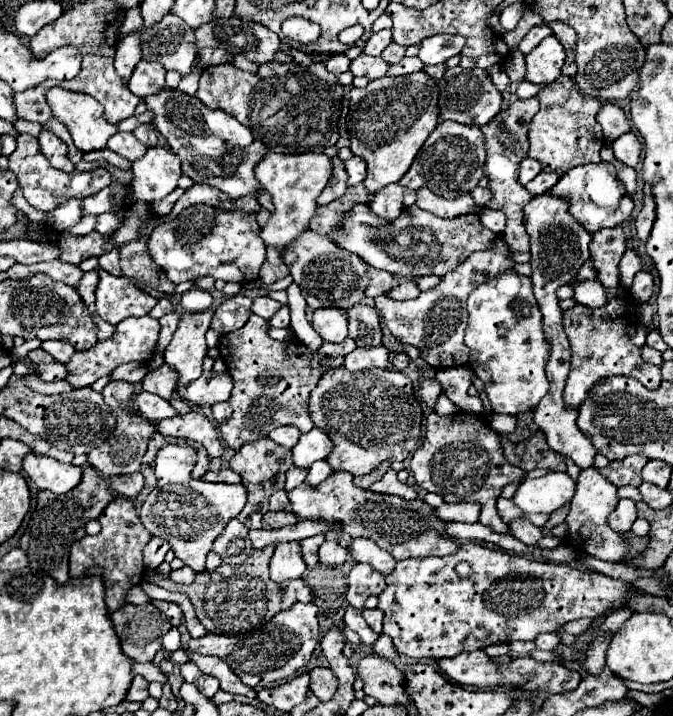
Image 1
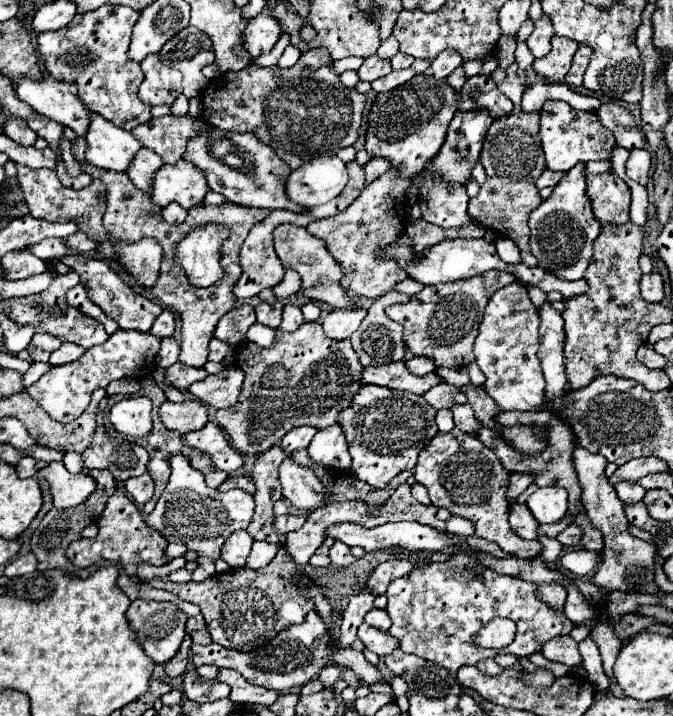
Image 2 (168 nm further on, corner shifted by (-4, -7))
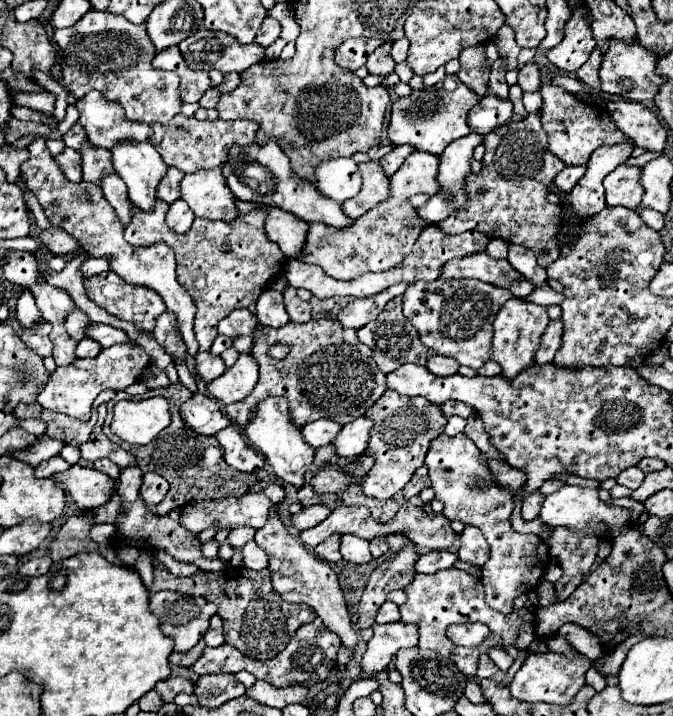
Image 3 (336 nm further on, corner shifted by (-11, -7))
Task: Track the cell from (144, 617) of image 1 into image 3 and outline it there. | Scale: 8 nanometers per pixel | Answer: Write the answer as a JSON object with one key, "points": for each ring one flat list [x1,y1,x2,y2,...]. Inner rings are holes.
{"points":[[158,591,158,593,154,593,150,597,150,609,160,619,162,631,176,641,174,651,182,651,182,653,190,651,202,639,202,635,210,627,210,617,218,611,218,607,214,603,206,601,204,597,192,597,192,595,184,595,184,593,178,593,178,591]]}

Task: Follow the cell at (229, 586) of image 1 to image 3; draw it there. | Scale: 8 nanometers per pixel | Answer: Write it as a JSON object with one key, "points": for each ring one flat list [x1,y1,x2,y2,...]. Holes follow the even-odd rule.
{"points":[[228,567,218,573,196,571,190,577,174,577,168,569,156,569,154,579,156,581,150,587,150,593,172,589,188,595,200,595,216,603,218,615,224,619,226,643,234,645,250,659,266,661,276,657,288,645,298,627,312,623,316,619,316,613,312,609,294,603,284,603,284,599,280,599,280,595,276,595,276,591,270,589,268,569,252,571,246,567]]}

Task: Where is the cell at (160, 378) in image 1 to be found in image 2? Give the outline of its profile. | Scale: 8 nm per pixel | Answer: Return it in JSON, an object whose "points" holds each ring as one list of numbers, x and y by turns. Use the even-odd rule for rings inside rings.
{"points":[[175,363,175,365,171,365,171,367,165,369,163,383,165,385,171,385,171,387,175,387,179,391,185,391,191,383,201,381,205,377,207,377,205,369,195,369,195,367,183,365,183,363]]}

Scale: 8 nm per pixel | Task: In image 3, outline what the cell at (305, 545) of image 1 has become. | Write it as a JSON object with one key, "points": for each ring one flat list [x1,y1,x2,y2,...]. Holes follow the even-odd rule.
{"points":[[330,535,326,541,316,545,314,549,316,549,316,555,320,559,326,559,328,563,336,563,336,561,342,559,342,555,340,555,340,535]]}

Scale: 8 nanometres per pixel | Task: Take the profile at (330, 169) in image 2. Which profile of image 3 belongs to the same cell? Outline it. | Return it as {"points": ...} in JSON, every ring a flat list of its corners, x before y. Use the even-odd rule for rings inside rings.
{"points":[[344,157,322,163,316,169,316,179,320,193,338,203,356,197,362,187,358,165,352,159,344,159]]}

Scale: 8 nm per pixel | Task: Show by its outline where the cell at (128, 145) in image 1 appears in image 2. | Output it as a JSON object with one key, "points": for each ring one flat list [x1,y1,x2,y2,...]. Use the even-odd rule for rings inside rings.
{"points":[[141,147,141,151,137,151,135,157,131,159,131,163,127,167,127,175,135,187,139,187,147,193,149,191,147,183,153,179,153,171,157,171,161,165,163,165,163,161,157,153]]}

